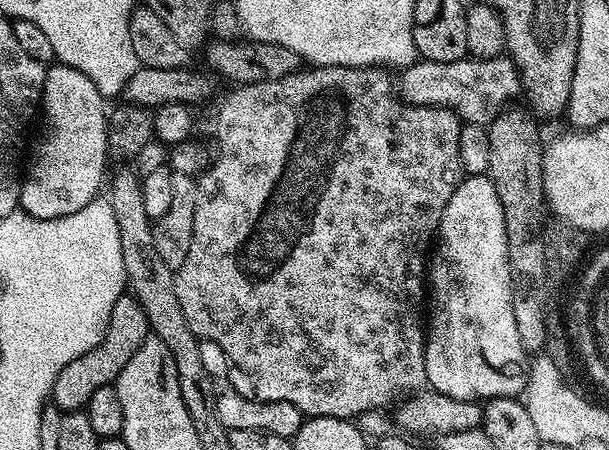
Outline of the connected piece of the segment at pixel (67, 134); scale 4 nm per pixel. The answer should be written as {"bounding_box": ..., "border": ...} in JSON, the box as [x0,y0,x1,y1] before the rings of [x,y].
{"bounding_box":[19,62,108,219],"border":[[[56,62],[46,68],[47,76],[43,82],[43,98],[41,100],[41,115],[43,111],[43,132],[39,135],[39,144],[35,147],[35,156],[31,159],[31,168],[26,168],[19,185],[19,207],[27,215],[35,219],[64,219],[75,215],[89,201],[100,194],[99,186],[104,186],[103,170],[107,167],[107,117],[108,108],[103,108],[105,96],[77,69]]]}

